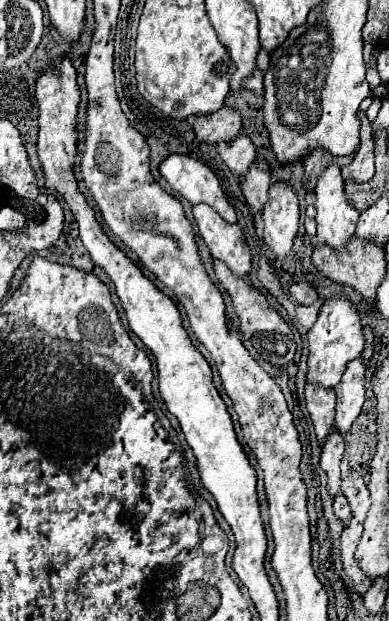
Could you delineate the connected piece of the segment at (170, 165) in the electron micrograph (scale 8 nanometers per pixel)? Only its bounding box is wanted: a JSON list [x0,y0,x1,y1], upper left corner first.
[158,153,236,223]

